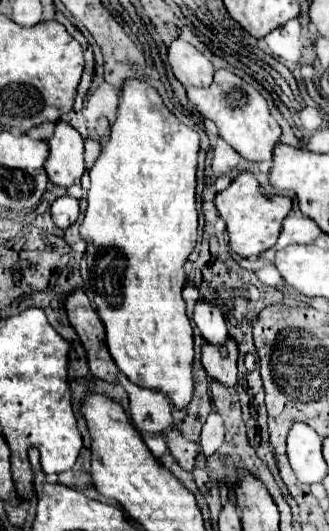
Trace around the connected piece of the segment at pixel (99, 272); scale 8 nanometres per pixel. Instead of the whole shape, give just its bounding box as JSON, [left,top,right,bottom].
[80,79,200,409]

